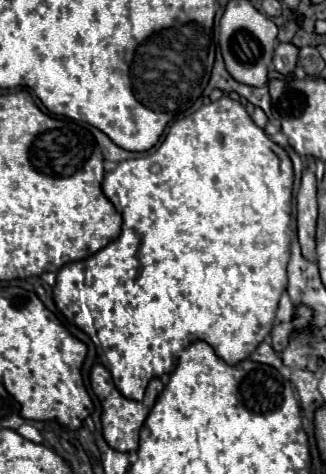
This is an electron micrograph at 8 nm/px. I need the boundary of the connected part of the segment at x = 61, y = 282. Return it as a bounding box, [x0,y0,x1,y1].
[54,97,294,401]

